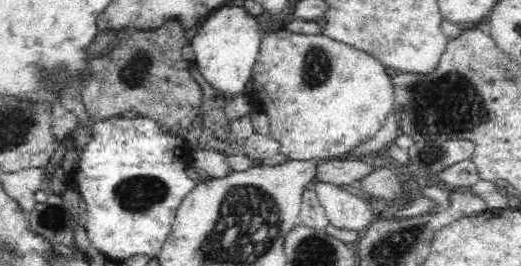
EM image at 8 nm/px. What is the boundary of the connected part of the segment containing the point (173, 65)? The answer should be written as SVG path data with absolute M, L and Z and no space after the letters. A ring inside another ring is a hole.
M171 22L154 30L121 28L114 44L106 53L89 61L91 78L82 85L81 99L91 123L133 111L139 116L155 119L163 131L183 138L188 125L200 114L201 89L190 76L190 61L182 57L182 47L191 43L186 30Z

